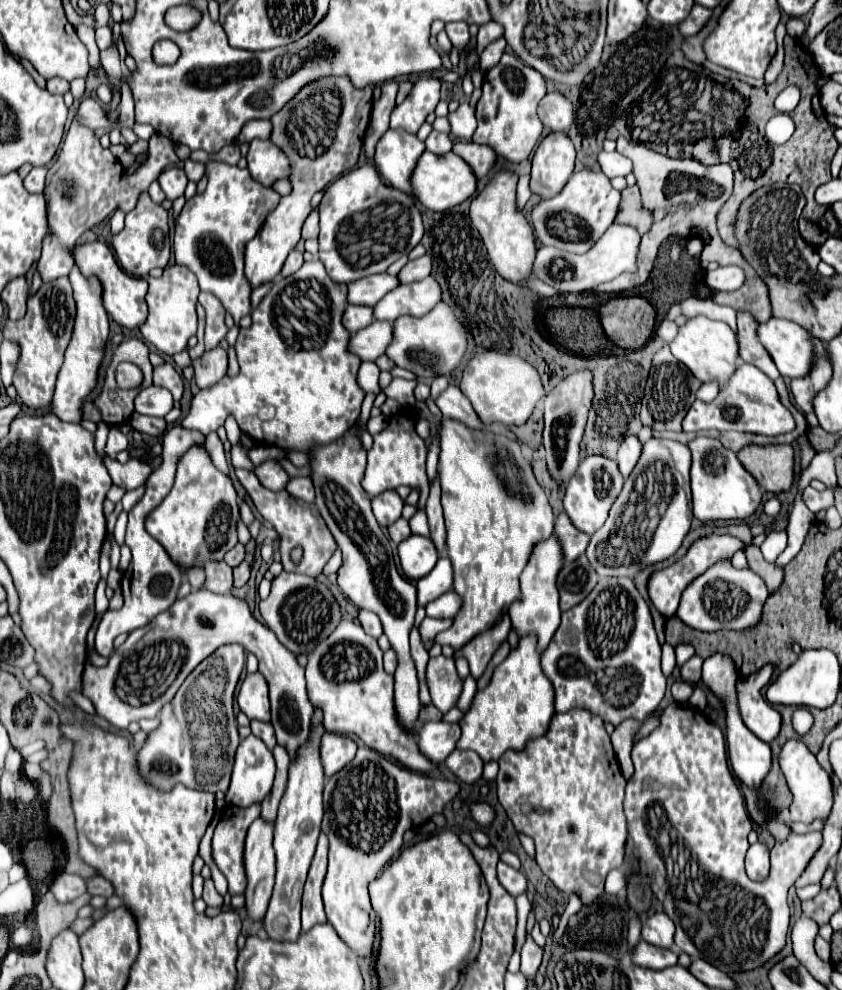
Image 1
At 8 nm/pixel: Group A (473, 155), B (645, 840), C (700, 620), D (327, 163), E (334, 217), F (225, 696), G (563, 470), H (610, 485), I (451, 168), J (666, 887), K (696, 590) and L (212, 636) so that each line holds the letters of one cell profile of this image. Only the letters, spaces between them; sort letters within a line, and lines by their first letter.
A
B J
C K
D
E
F
G
H
I
L

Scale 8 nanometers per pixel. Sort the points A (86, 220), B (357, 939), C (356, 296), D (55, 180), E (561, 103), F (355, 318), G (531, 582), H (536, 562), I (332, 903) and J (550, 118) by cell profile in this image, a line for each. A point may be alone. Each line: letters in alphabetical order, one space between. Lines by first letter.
A D
B I
C
E J
F
G H

